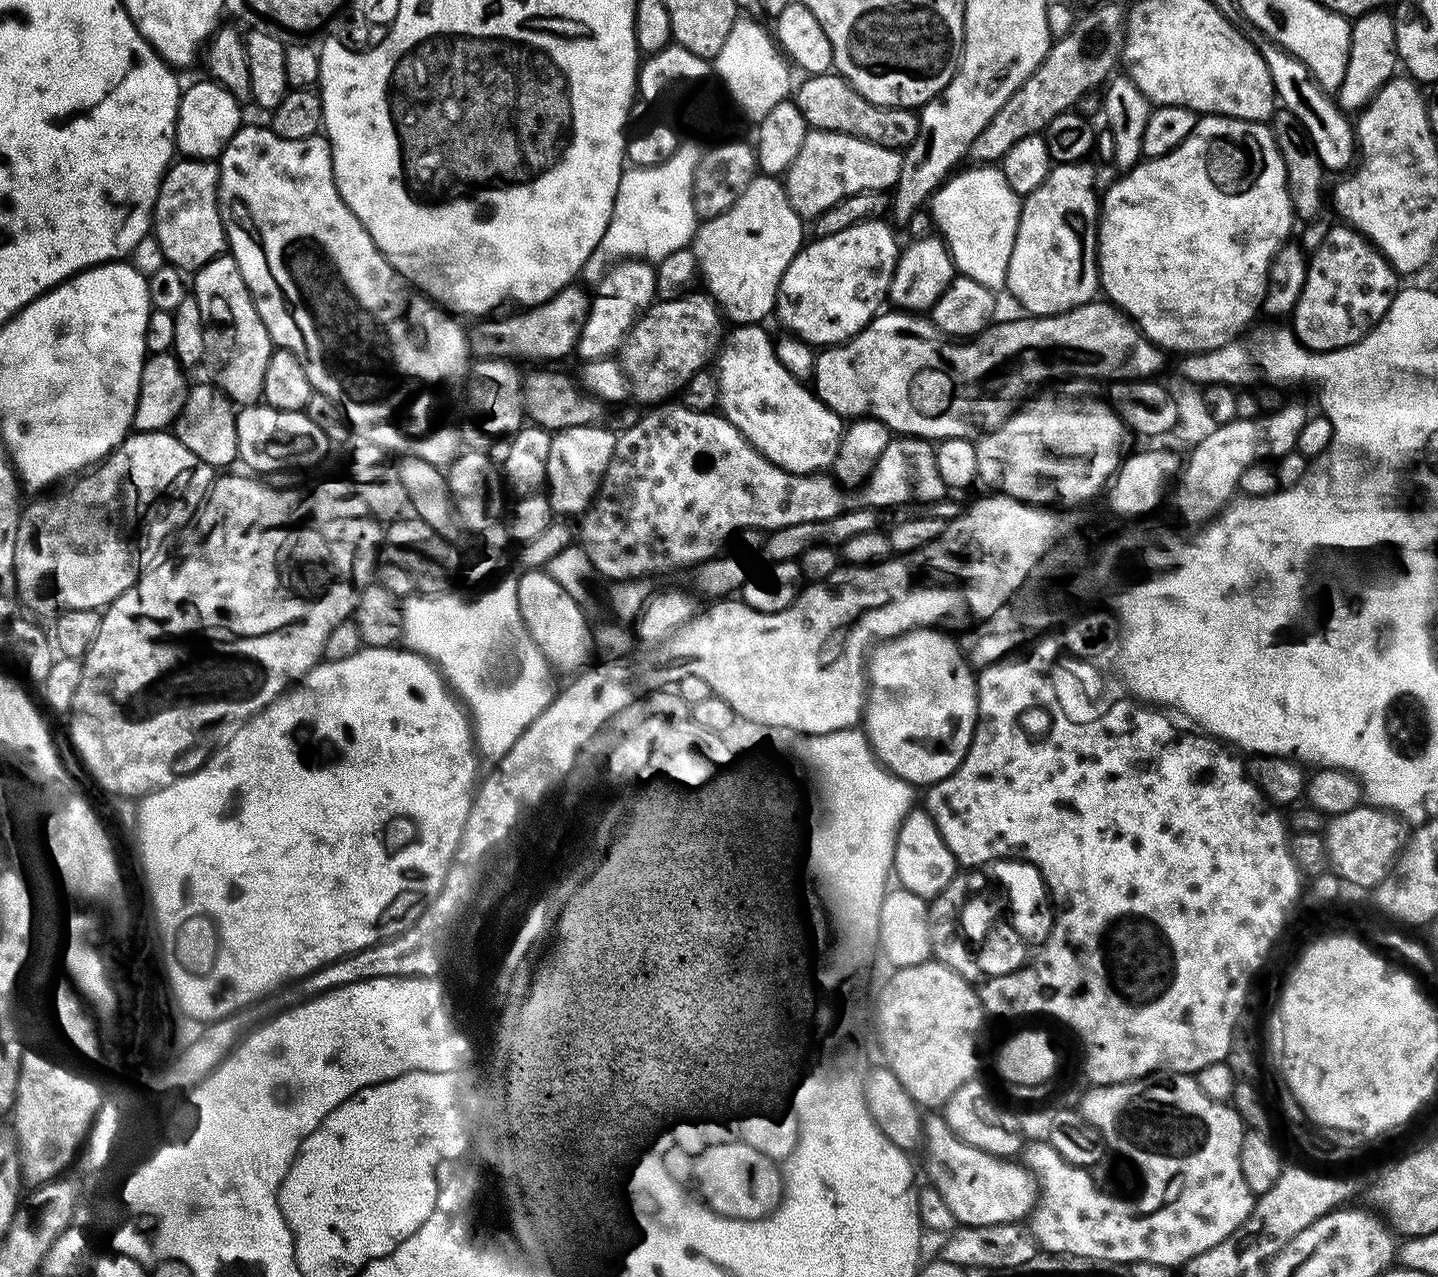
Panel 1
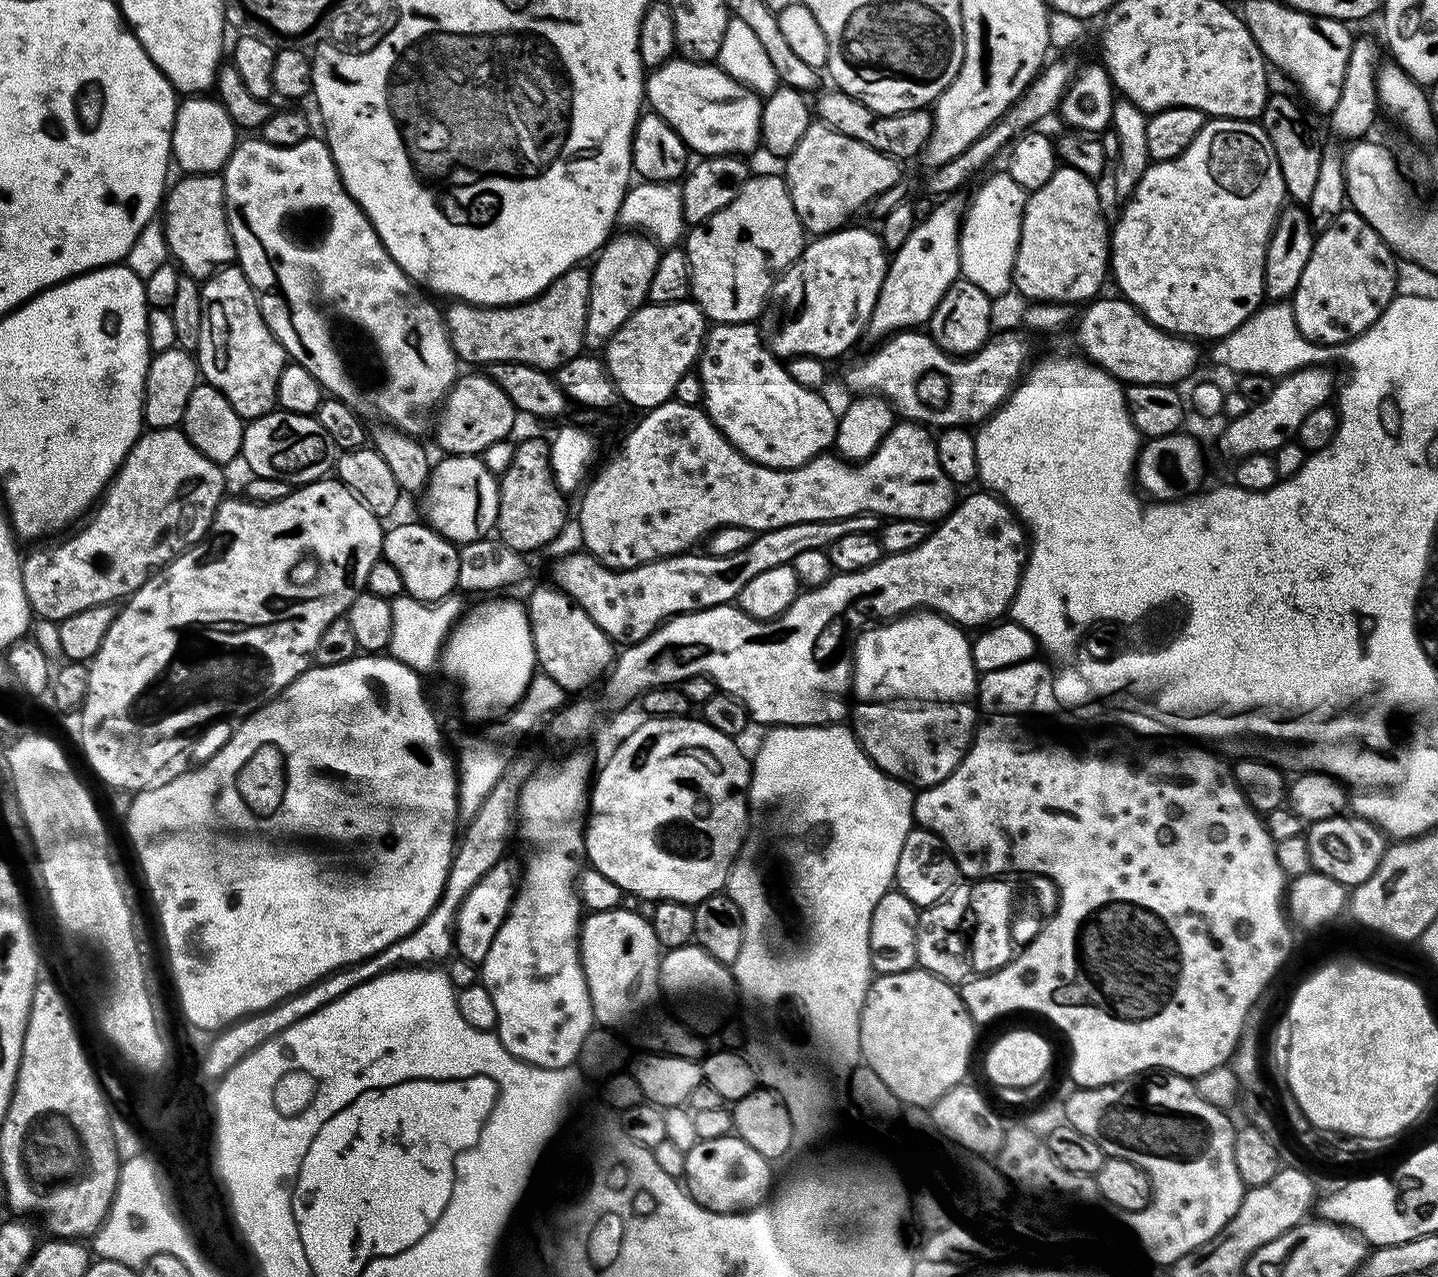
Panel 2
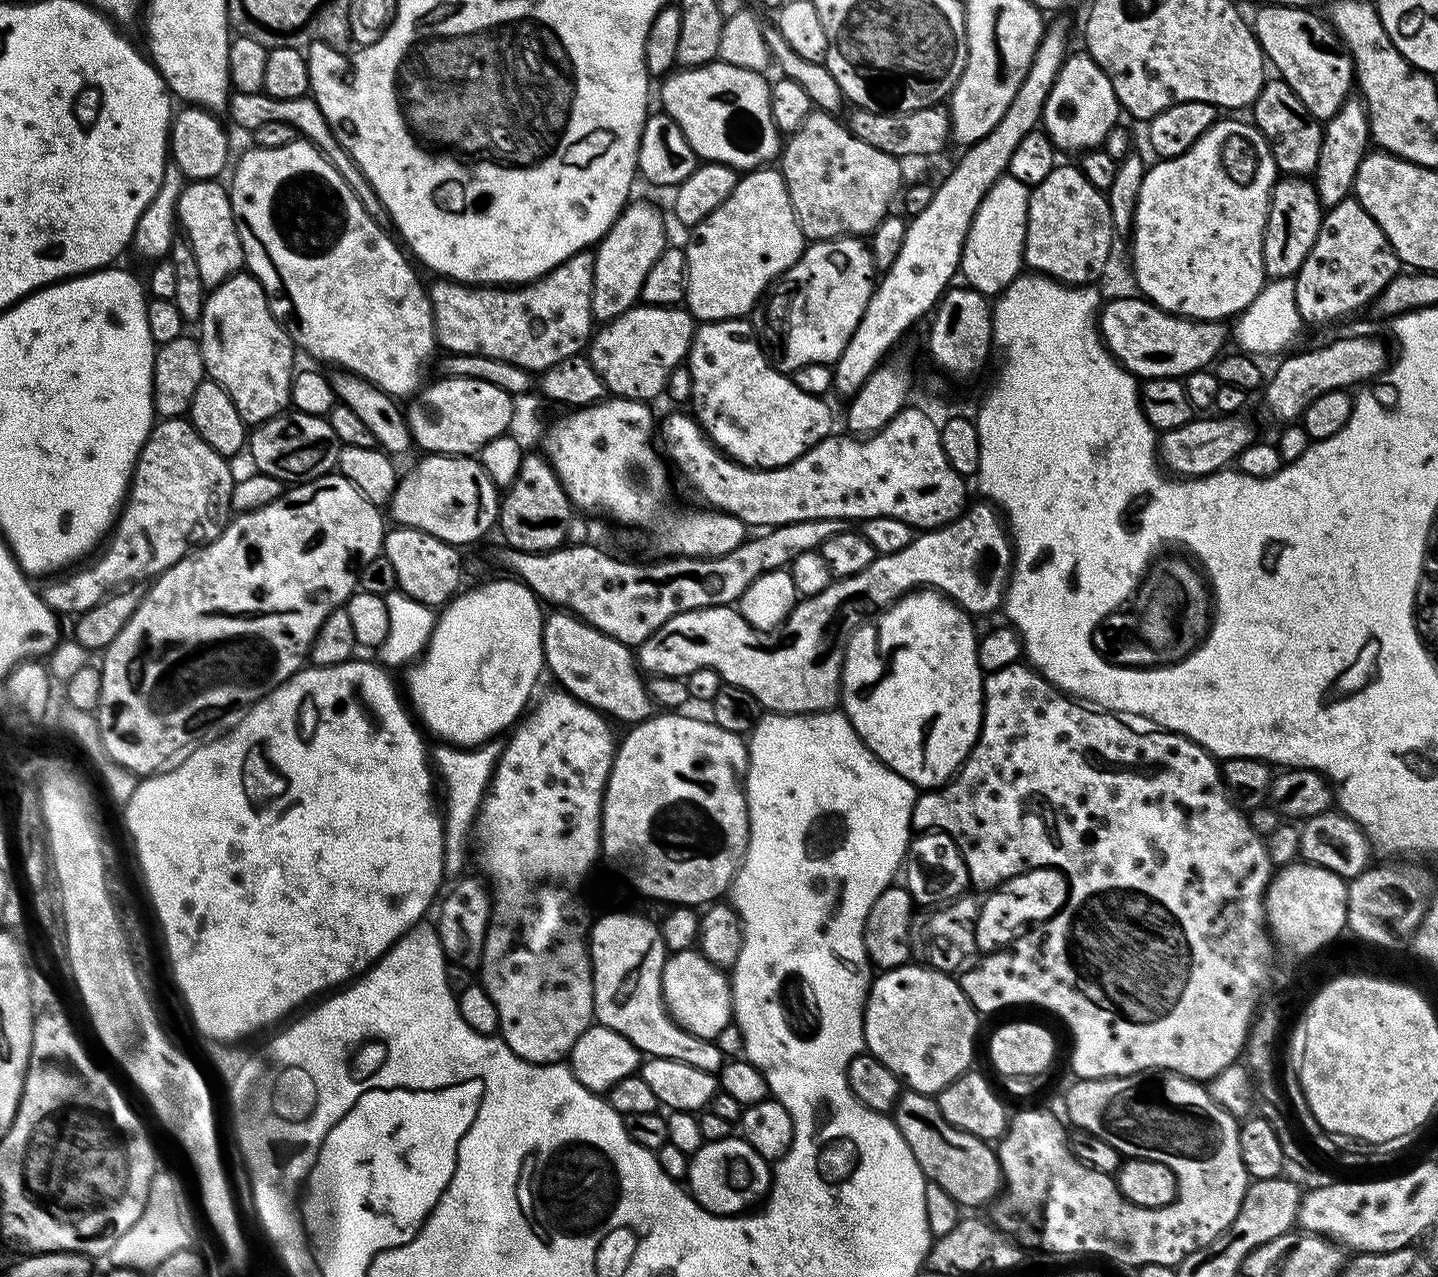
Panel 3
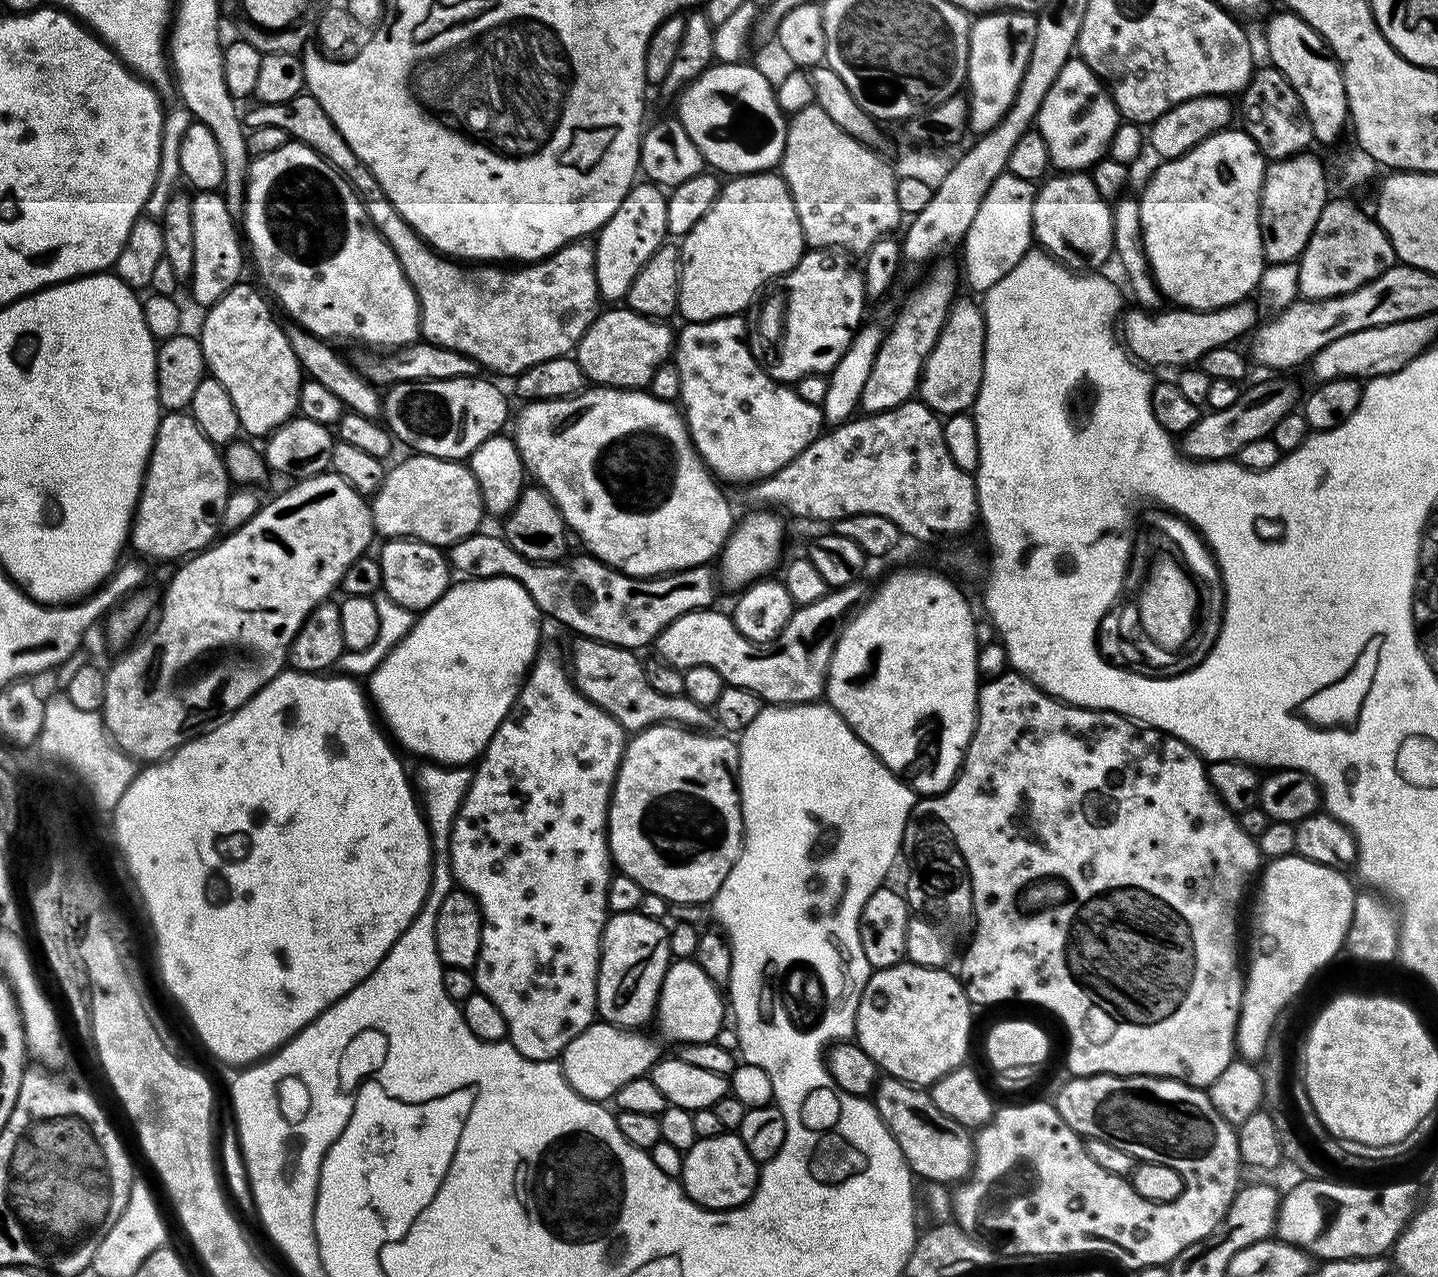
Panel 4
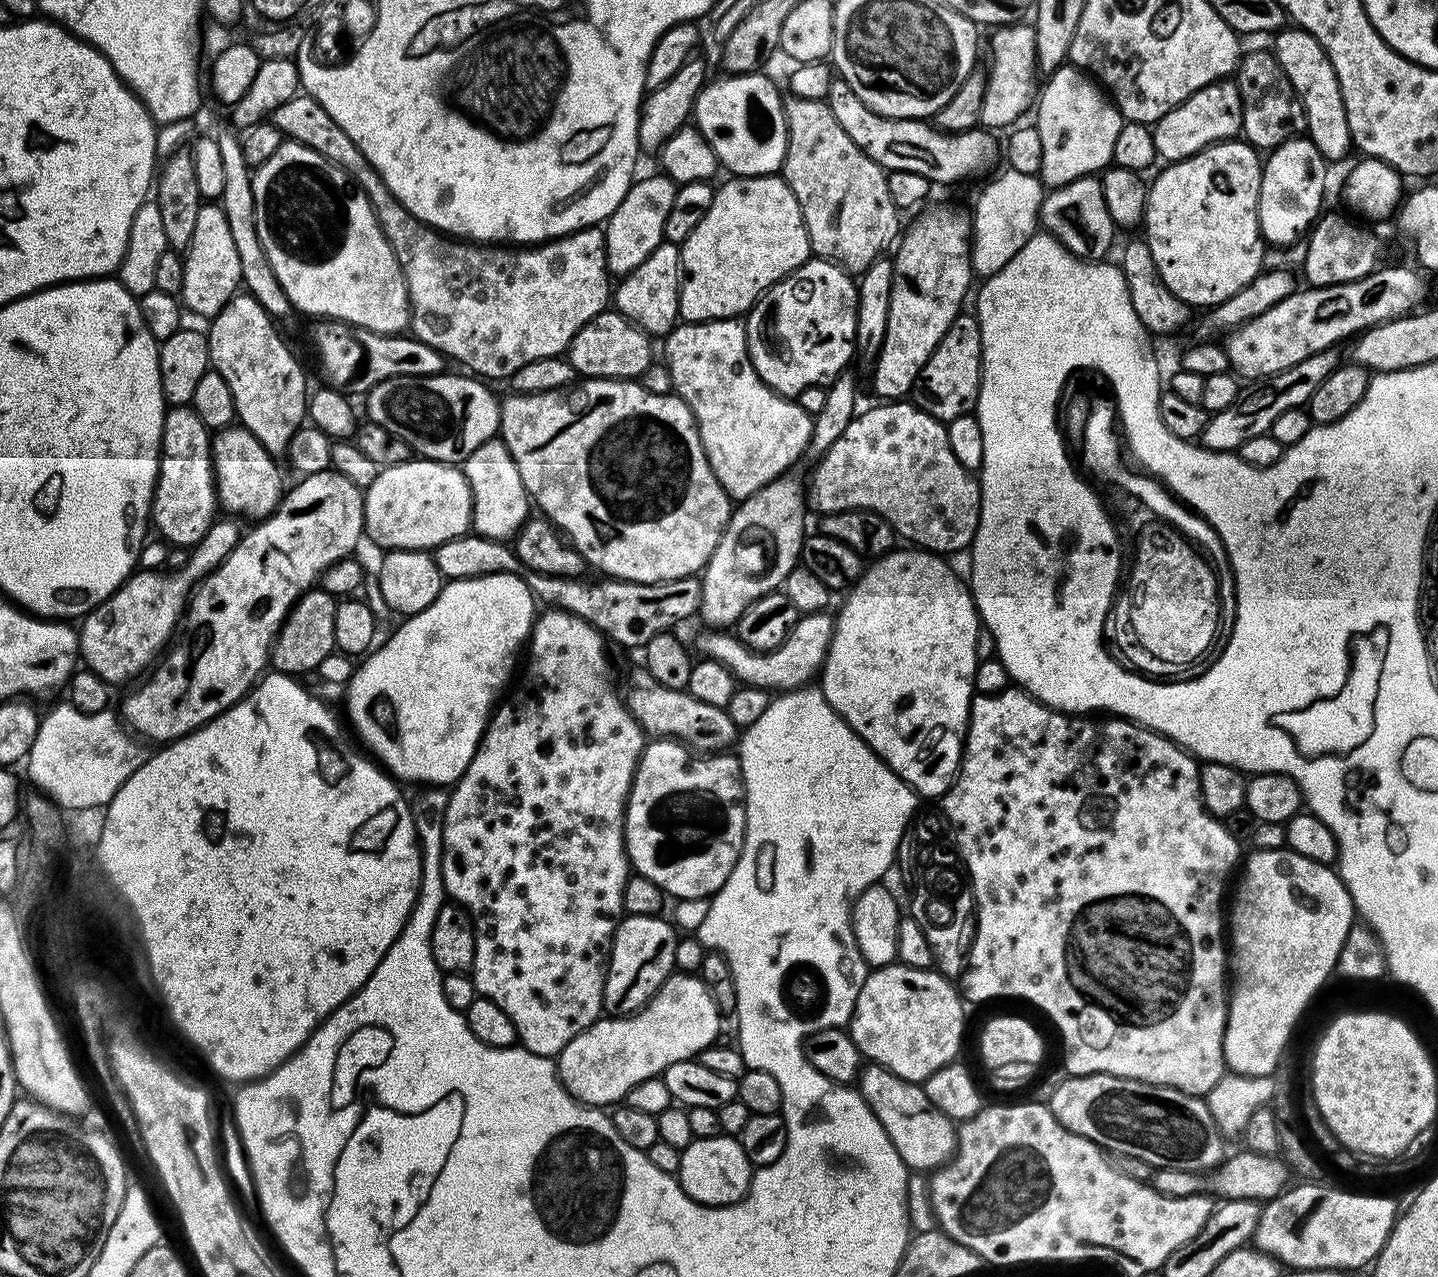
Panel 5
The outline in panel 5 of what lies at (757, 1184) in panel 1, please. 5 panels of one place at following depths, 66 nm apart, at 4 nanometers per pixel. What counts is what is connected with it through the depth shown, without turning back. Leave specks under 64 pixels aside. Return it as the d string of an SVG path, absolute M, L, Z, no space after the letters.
M719 1134L693 1139L692 1144L681 1151L678 1179L691 1200L710 1208L721 1208L738 1203L748 1193L753 1171L754 1165L746 1158L739 1139L735 1135Z

